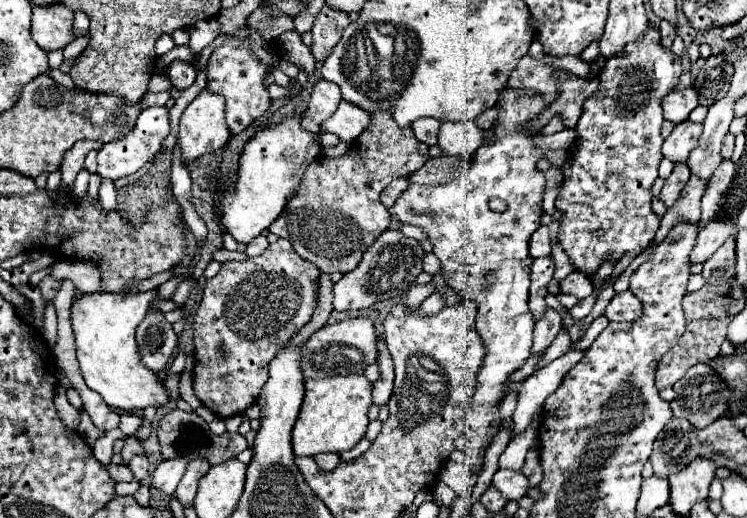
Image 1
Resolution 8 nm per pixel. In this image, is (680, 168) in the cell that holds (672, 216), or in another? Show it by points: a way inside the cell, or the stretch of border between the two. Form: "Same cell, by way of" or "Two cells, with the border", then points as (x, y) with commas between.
Two cells, with the border (667, 207), (672, 207), (673, 203), (677, 202), (677, 199), (681, 196), (681, 191), (685, 188), (692, 174)

